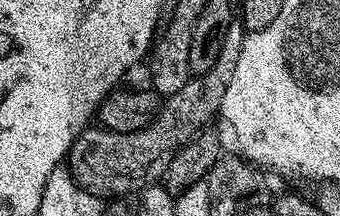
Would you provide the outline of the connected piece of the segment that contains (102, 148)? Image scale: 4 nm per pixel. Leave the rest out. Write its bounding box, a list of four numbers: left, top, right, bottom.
[65,21,244,196]

